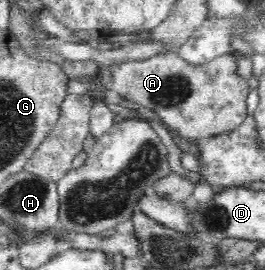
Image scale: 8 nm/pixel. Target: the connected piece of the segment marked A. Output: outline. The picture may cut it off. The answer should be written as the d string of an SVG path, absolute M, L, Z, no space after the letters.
M177 51L150 59L122 61L106 66L96 76L99 87L116 91L124 100L152 109L178 137L193 142L228 133L244 123L249 97L248 82L238 75L236 55L218 56L203 65L188 63Z

